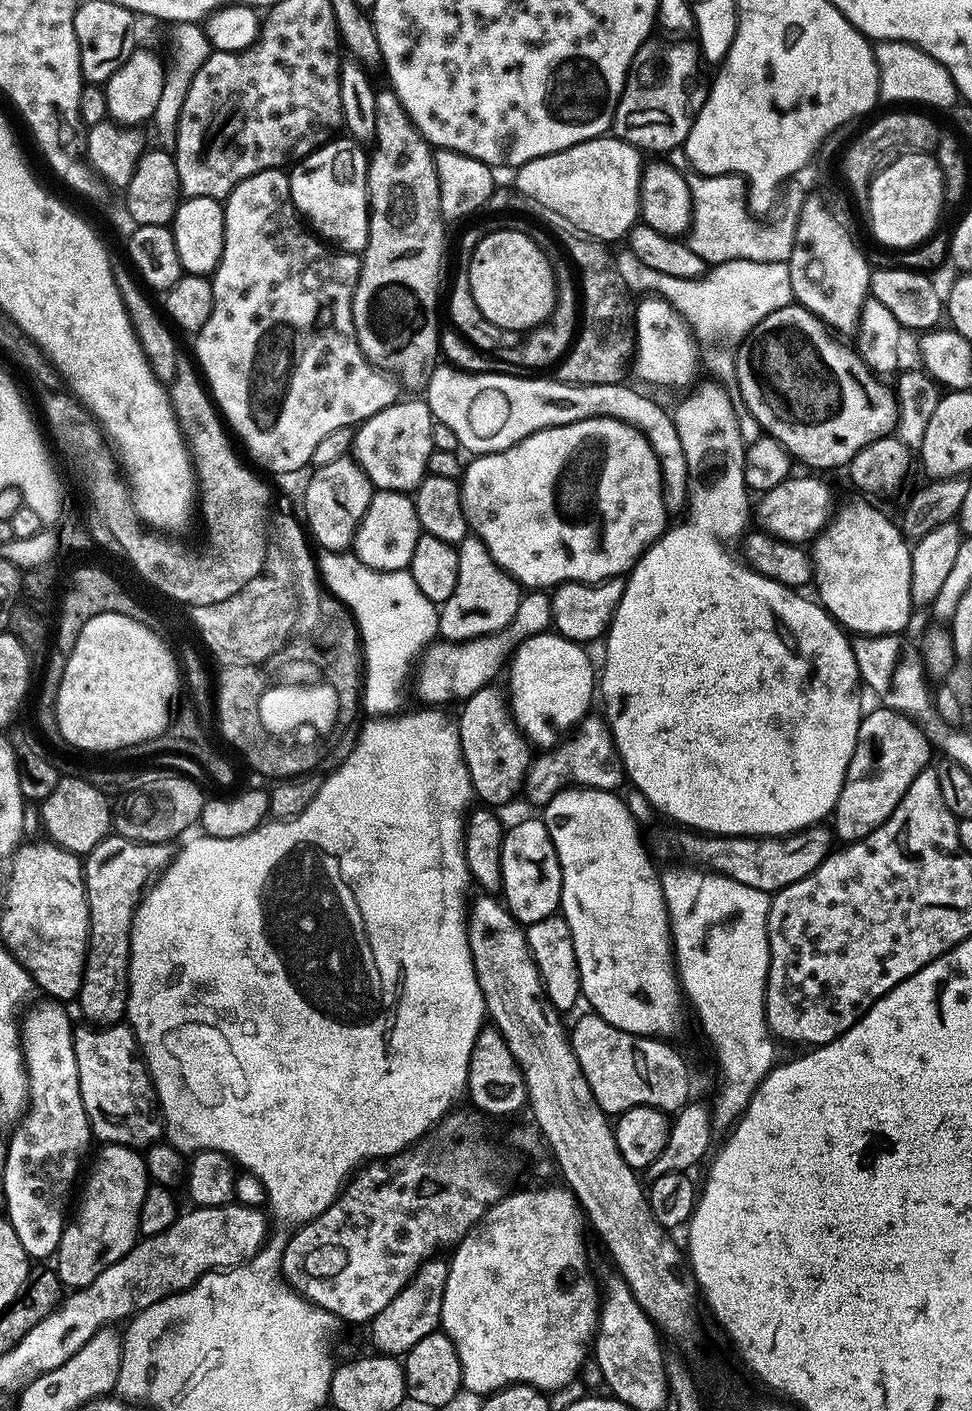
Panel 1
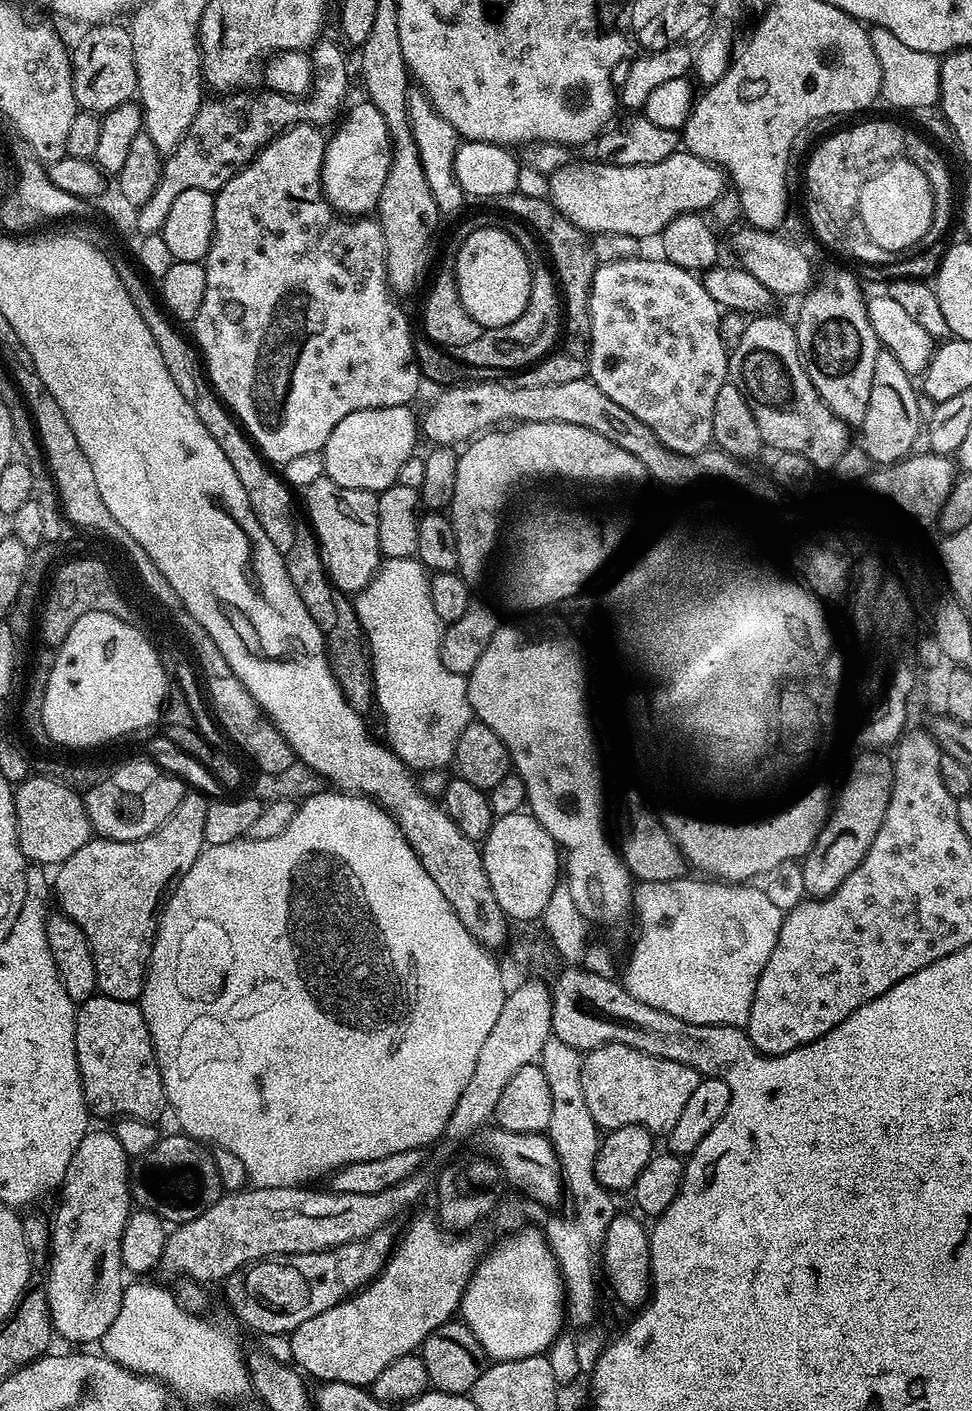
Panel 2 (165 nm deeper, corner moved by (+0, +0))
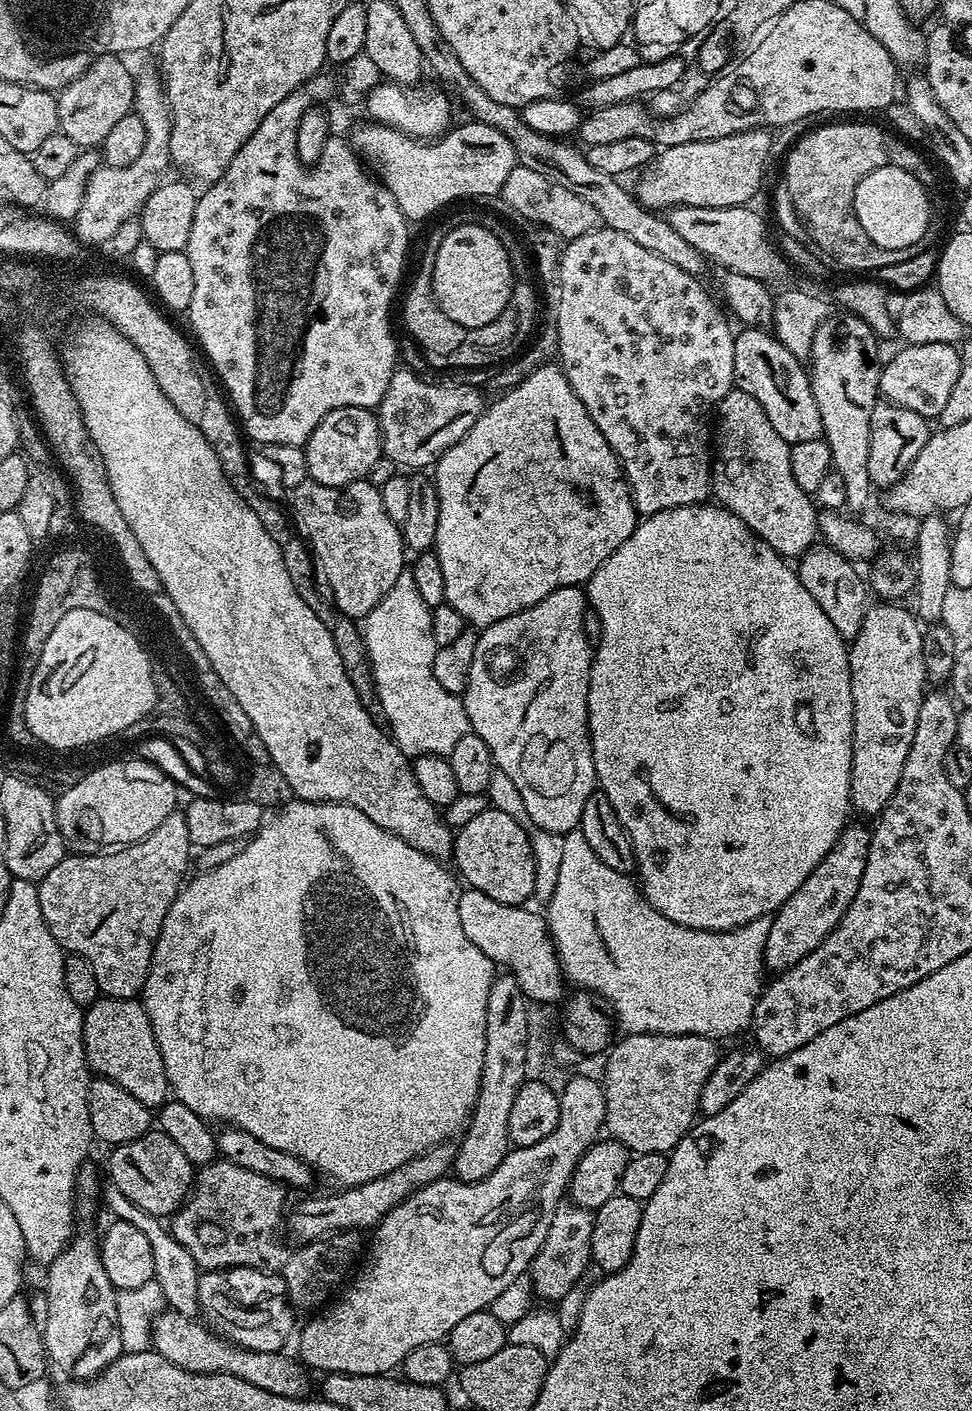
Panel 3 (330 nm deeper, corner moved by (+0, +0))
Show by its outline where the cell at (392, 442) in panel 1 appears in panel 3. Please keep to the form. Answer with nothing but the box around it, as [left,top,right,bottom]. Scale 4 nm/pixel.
[303,408,384,488]

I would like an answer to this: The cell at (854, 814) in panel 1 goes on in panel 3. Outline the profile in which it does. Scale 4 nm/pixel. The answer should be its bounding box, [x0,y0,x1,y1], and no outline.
[764,822,872,974]

